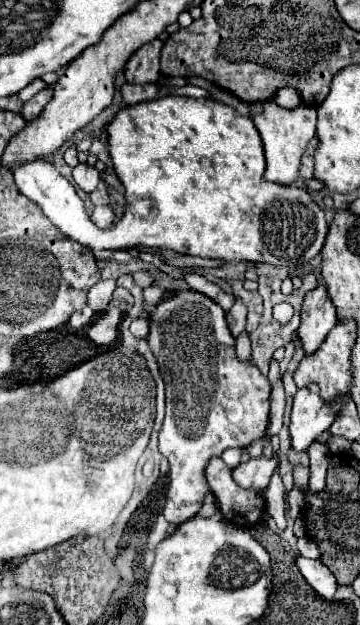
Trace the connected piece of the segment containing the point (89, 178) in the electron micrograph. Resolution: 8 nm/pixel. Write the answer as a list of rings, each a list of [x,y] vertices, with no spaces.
[[[77,164],[73,168],[73,180],[75,184],[83,190],[83,192],[93,192],[97,188],[97,184],[101,182],[99,178],[99,170],[95,166],[89,166],[89,164]]]

